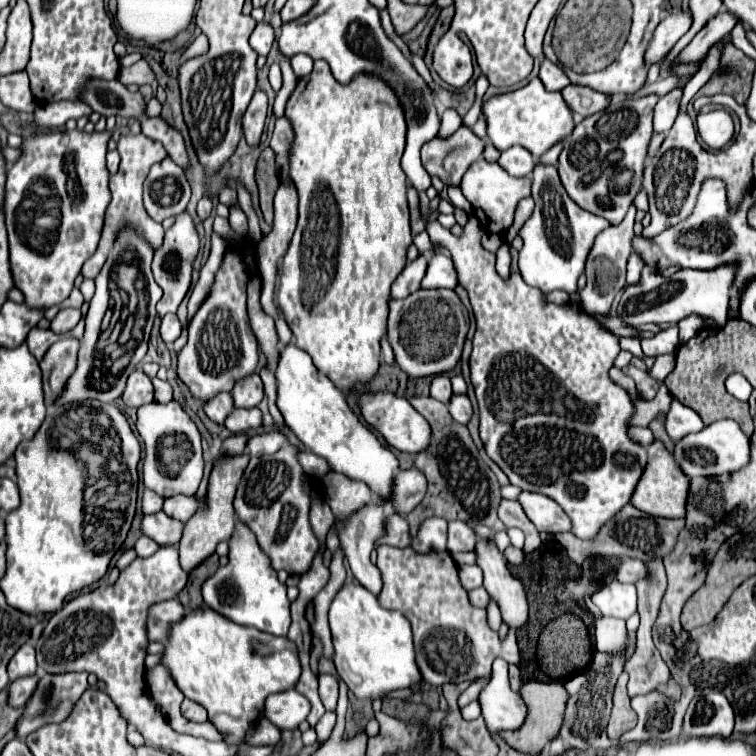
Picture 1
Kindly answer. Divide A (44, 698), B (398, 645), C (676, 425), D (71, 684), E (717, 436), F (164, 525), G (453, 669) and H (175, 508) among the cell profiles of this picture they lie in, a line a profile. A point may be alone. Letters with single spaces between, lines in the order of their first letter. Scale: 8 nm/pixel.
A D
B
C
E
F
G
H

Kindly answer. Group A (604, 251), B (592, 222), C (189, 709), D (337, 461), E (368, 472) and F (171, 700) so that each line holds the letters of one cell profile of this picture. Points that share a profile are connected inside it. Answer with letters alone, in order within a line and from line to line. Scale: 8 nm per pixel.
A
B
C
D E
F

